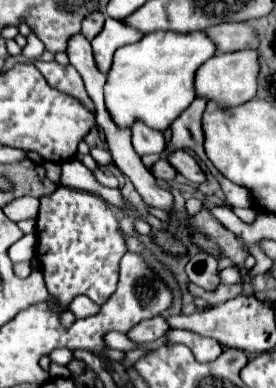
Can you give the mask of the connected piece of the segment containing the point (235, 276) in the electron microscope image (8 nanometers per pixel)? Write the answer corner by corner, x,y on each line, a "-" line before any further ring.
231,266
231,268
221,270
221,284
231,286
231,284
239,284
241,280
243,280
243,276
241,276
241,268
239,266

